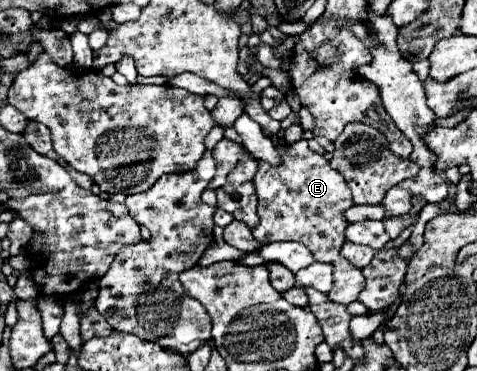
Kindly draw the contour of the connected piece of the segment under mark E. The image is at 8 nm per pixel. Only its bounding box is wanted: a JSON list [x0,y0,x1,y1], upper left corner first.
[252,139,365,305]

